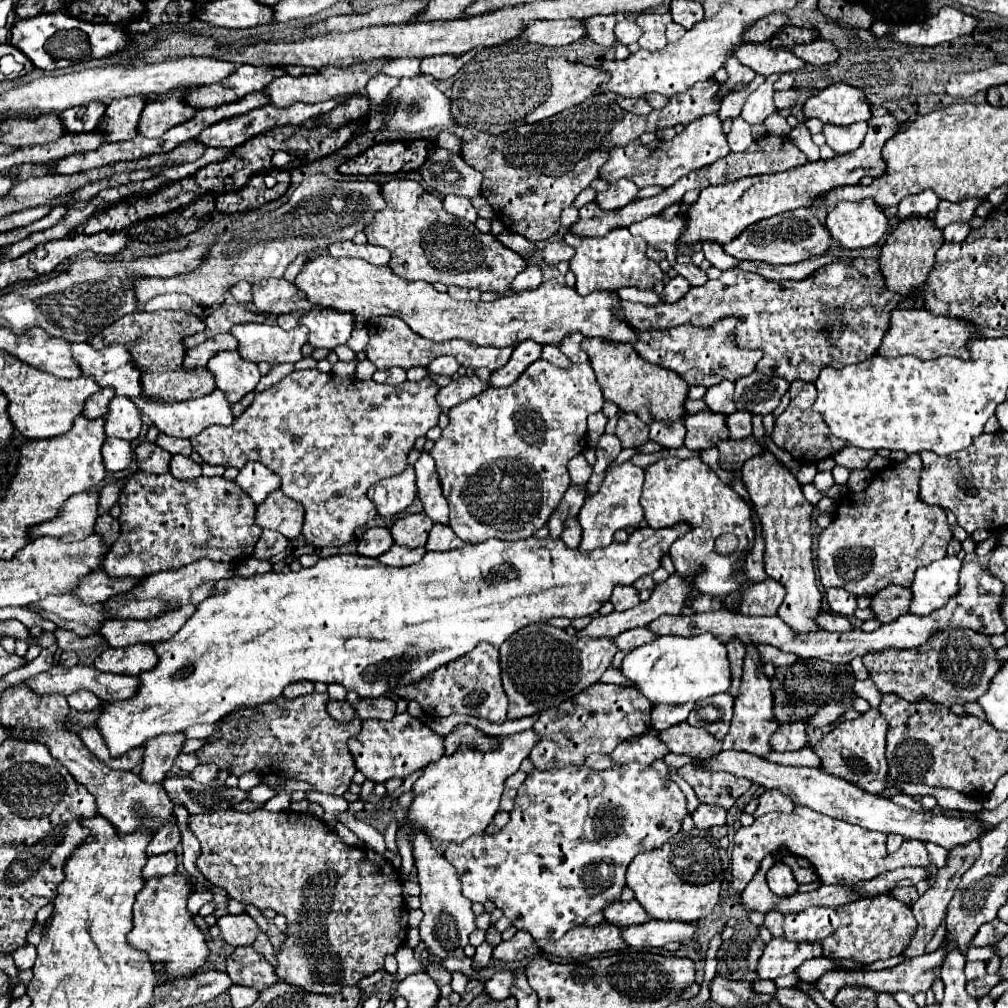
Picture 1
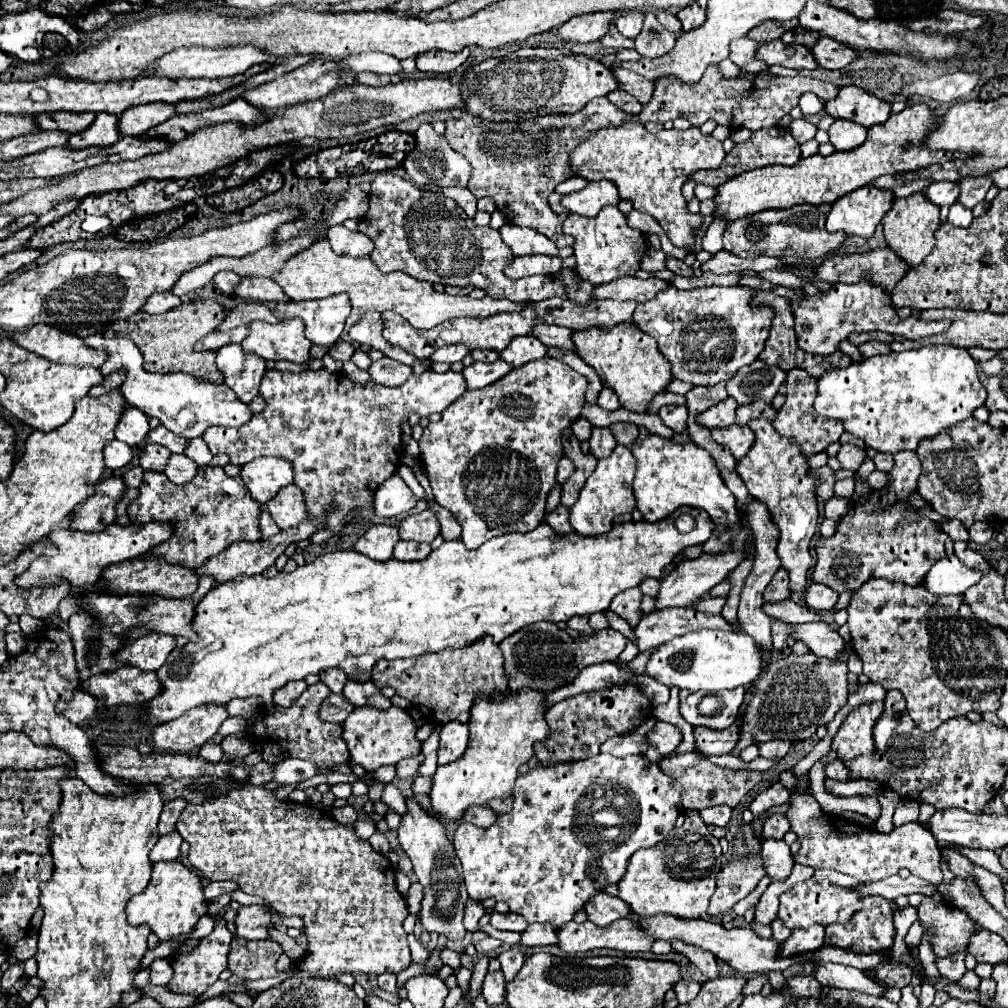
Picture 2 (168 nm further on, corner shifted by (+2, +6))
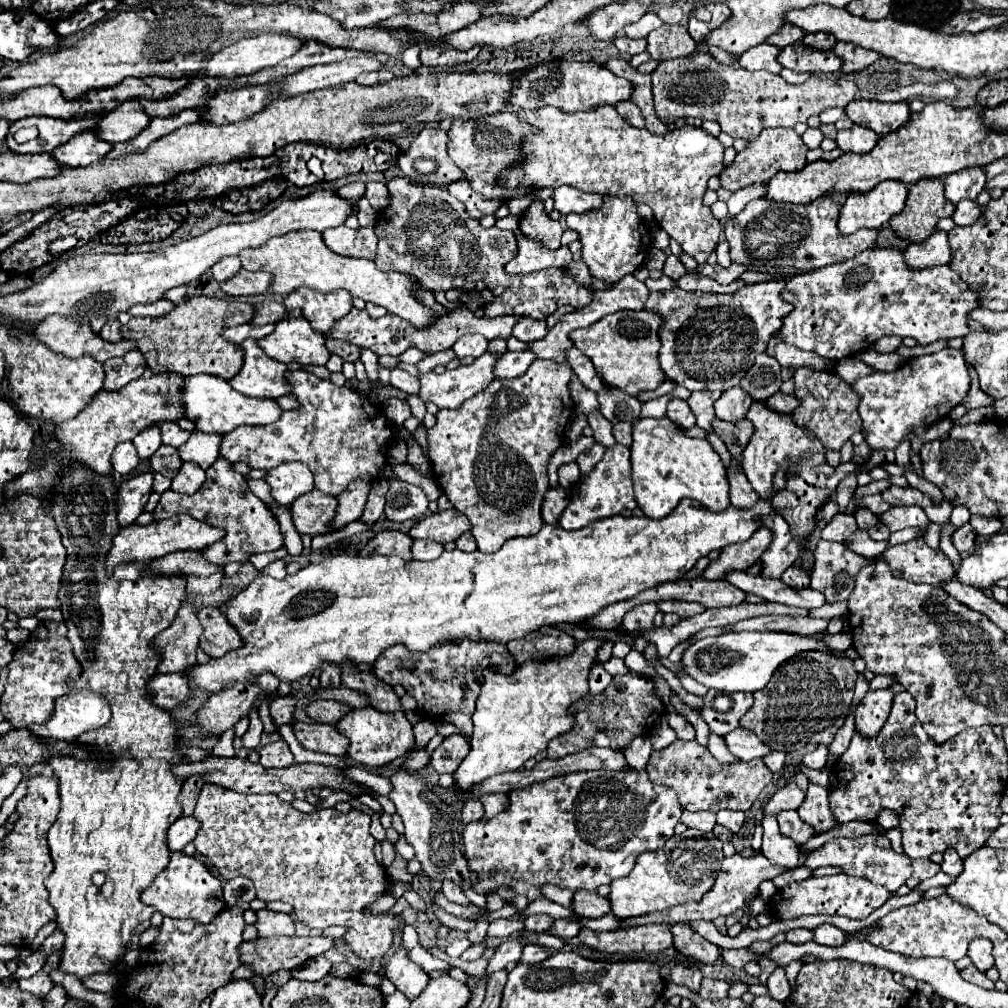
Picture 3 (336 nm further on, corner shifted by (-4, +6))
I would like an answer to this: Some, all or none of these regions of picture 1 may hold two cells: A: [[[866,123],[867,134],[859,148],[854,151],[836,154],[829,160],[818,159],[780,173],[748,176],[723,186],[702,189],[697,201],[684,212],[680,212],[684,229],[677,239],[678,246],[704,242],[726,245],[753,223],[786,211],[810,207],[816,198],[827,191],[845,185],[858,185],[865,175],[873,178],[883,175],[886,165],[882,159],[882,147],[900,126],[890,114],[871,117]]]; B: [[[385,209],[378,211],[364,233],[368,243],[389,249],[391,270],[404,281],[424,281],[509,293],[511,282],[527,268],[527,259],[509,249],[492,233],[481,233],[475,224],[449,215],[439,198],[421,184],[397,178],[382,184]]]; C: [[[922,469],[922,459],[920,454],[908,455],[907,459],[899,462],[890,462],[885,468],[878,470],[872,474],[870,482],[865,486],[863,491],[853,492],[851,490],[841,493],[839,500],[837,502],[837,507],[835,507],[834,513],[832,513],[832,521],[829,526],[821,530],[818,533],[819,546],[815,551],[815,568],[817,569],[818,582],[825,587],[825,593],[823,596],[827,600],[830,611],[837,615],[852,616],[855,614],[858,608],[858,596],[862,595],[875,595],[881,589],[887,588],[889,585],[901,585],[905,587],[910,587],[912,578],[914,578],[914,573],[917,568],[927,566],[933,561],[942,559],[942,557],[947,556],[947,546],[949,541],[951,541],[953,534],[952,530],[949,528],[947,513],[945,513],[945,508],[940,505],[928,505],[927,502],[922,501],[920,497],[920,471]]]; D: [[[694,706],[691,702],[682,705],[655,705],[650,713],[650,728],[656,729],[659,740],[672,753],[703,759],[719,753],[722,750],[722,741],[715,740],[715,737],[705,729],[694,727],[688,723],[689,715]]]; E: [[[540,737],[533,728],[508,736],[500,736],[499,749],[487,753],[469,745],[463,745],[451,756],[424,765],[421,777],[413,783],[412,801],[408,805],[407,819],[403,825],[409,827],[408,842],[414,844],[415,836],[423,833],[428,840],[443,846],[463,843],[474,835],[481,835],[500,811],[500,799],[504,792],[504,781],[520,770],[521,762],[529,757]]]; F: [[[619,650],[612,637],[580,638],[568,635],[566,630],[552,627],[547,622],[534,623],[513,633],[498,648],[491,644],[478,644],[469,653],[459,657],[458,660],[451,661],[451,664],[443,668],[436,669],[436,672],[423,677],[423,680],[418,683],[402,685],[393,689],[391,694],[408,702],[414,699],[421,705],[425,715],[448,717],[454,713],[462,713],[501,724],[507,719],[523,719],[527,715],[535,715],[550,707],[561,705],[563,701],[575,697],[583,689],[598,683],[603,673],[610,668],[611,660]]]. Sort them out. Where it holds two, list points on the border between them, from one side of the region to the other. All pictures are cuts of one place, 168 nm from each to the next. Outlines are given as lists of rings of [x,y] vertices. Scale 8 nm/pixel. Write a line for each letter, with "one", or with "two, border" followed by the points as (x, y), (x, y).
A: one
B: one
C: two, border (825, 590), (829, 587), (840, 587), (853, 592), (857, 596)
D: two, border (687, 720), (682, 720), (657, 732)
E: one
F: two, border (498, 648), (501, 685), (507, 698), (505, 715), (507, 718)

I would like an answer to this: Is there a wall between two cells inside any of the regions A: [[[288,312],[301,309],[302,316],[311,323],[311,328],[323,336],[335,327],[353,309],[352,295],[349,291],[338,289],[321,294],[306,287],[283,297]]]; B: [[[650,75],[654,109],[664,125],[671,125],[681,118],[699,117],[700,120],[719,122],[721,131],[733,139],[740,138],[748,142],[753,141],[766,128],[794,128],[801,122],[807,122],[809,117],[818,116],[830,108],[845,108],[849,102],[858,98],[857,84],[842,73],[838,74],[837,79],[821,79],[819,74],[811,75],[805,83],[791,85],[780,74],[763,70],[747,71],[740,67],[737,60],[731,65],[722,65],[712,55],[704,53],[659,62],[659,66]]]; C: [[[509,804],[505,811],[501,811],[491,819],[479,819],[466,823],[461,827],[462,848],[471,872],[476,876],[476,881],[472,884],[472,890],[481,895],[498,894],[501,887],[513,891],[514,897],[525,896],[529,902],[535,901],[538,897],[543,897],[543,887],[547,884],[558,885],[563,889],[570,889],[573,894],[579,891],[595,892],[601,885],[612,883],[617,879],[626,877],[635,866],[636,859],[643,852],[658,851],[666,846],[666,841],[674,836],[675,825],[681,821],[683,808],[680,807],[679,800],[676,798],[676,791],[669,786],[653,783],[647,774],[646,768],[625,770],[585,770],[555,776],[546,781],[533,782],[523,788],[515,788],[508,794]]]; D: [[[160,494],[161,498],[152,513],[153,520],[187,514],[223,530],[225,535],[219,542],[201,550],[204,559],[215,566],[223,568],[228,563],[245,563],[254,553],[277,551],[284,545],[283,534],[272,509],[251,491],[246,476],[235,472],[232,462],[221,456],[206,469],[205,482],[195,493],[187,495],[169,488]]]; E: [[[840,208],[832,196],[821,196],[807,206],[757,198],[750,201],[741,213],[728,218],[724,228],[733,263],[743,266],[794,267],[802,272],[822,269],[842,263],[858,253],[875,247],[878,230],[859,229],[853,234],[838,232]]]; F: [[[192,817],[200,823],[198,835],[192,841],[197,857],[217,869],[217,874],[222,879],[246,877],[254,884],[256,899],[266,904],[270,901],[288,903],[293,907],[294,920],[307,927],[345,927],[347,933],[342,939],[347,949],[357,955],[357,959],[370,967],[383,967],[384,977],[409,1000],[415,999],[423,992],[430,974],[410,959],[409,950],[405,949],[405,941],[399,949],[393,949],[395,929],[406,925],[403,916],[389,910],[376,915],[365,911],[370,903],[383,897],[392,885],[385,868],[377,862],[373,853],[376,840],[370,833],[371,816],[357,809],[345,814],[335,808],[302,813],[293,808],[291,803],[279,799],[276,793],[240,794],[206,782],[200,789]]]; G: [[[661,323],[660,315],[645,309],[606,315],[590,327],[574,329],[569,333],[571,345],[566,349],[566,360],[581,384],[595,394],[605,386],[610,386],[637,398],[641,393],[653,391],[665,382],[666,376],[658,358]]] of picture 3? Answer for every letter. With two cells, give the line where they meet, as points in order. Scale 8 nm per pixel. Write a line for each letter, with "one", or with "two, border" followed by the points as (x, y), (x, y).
A: one
B: one
C: one
D: one
E: one
F: one
G: two, border (571, 345), (576, 346), (590, 360), (598, 376), (606, 385)

